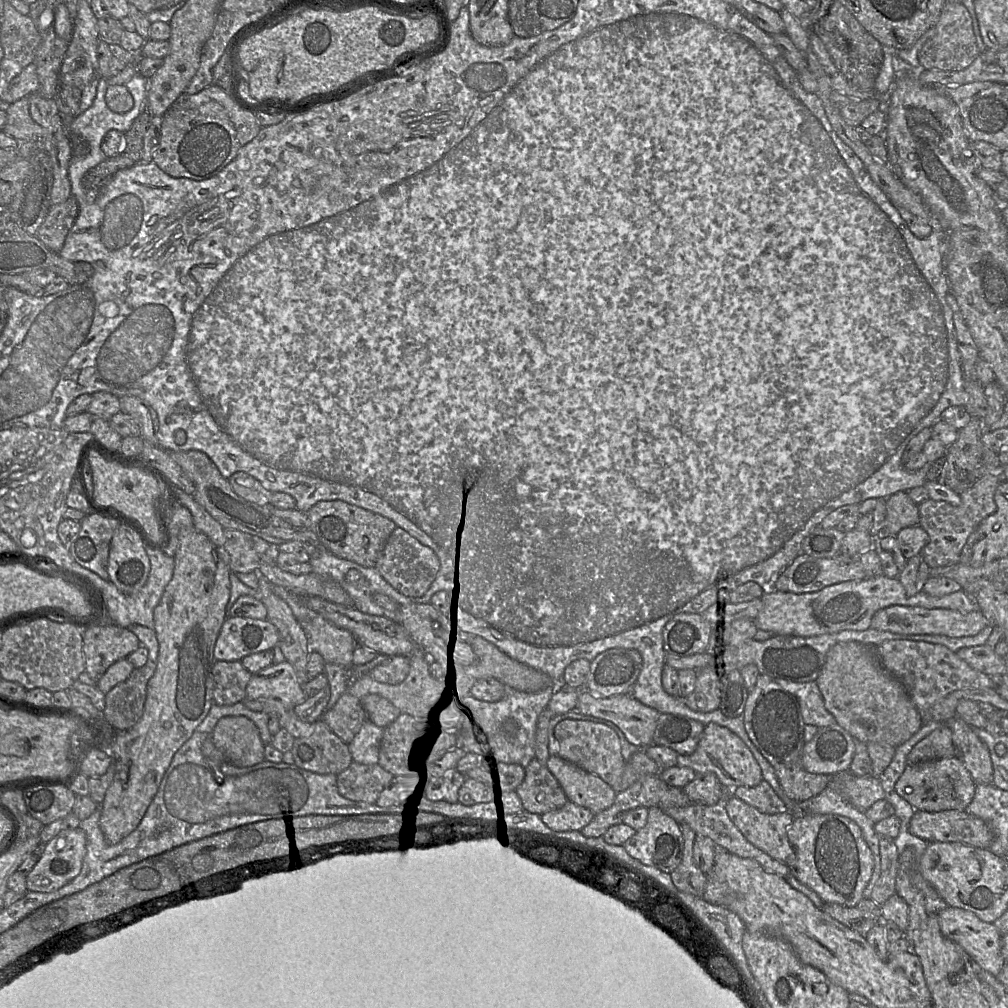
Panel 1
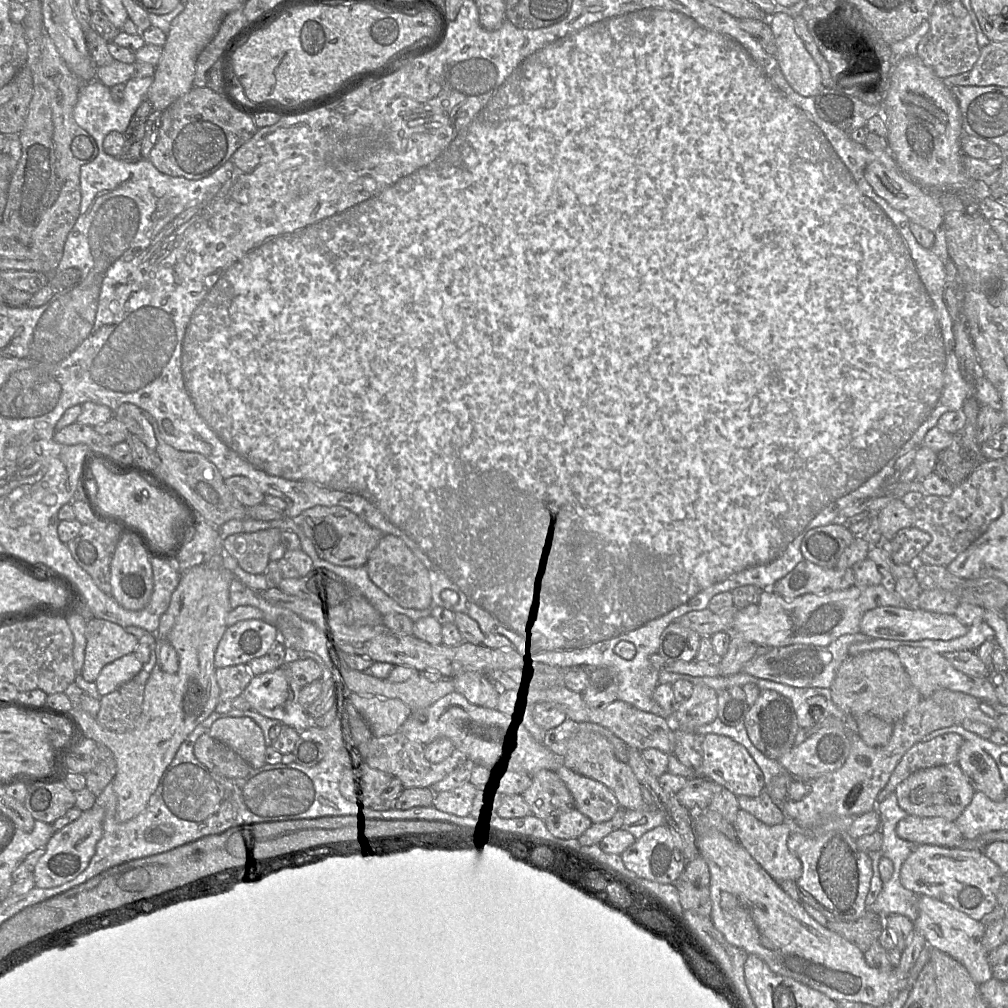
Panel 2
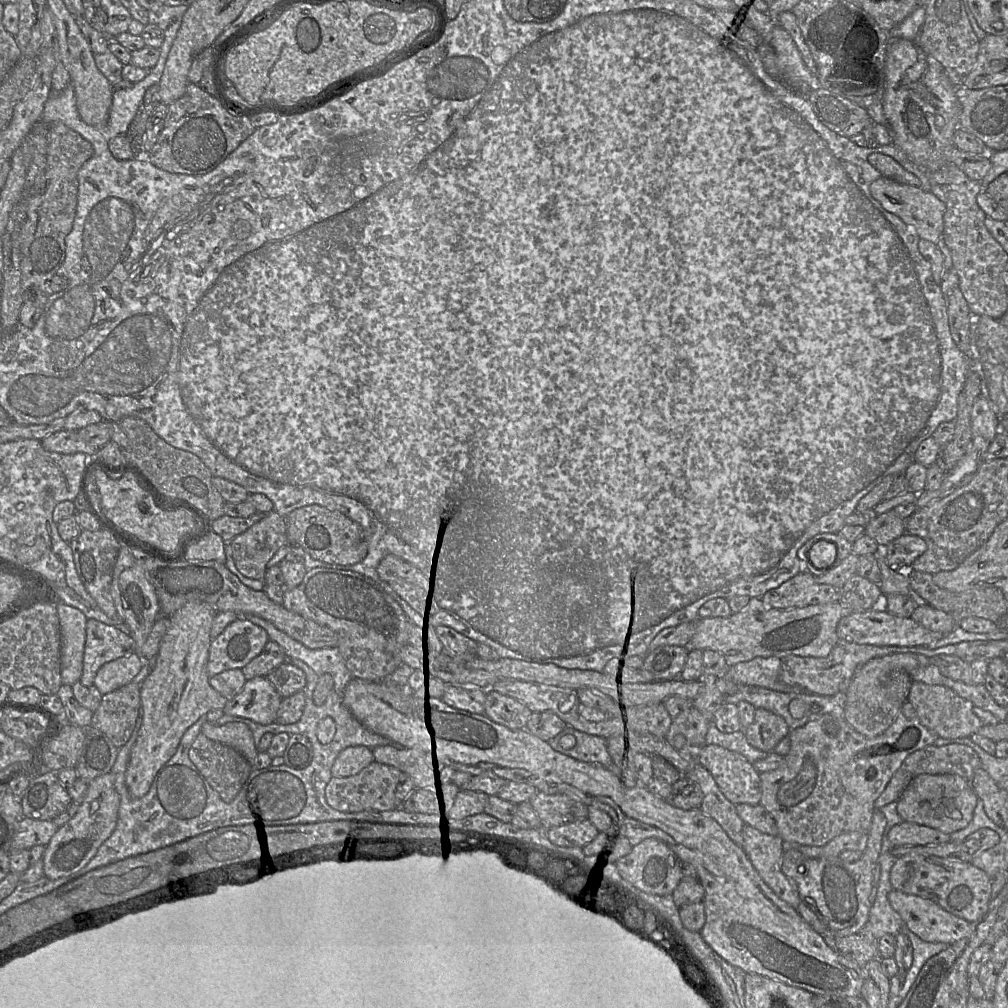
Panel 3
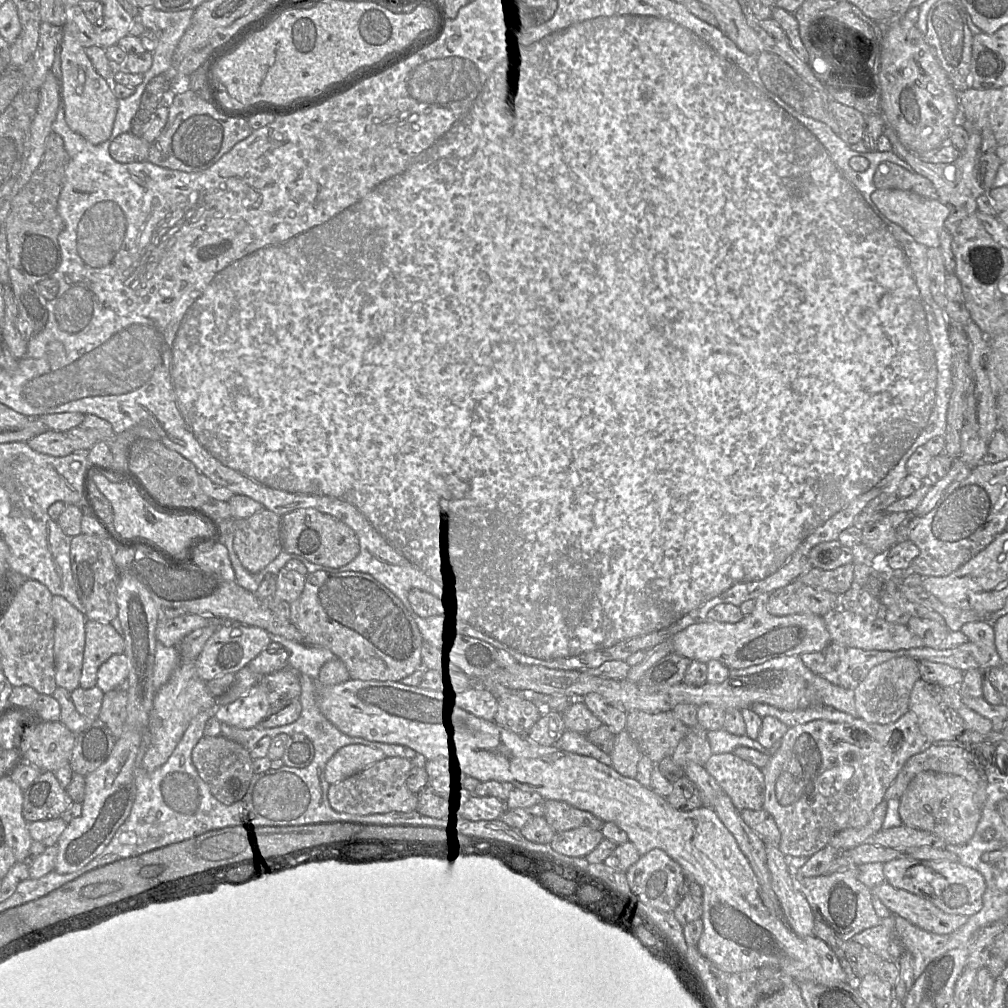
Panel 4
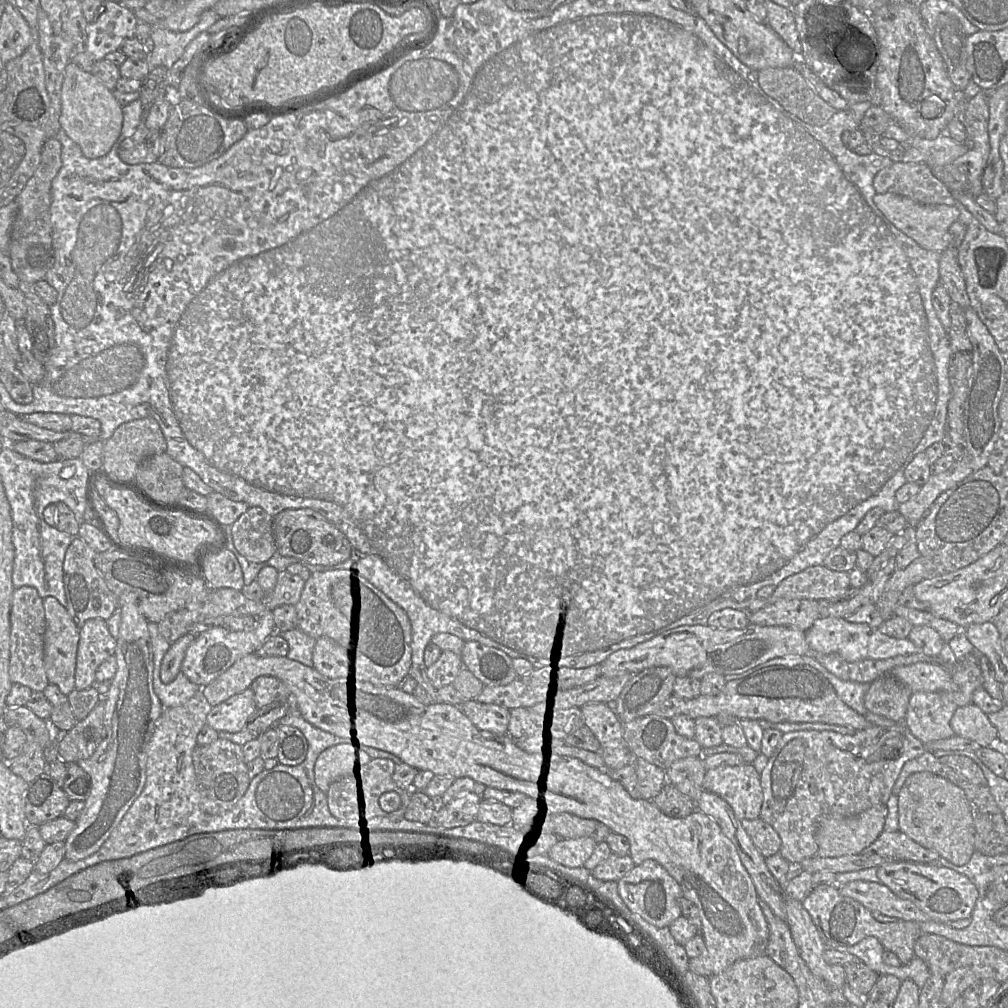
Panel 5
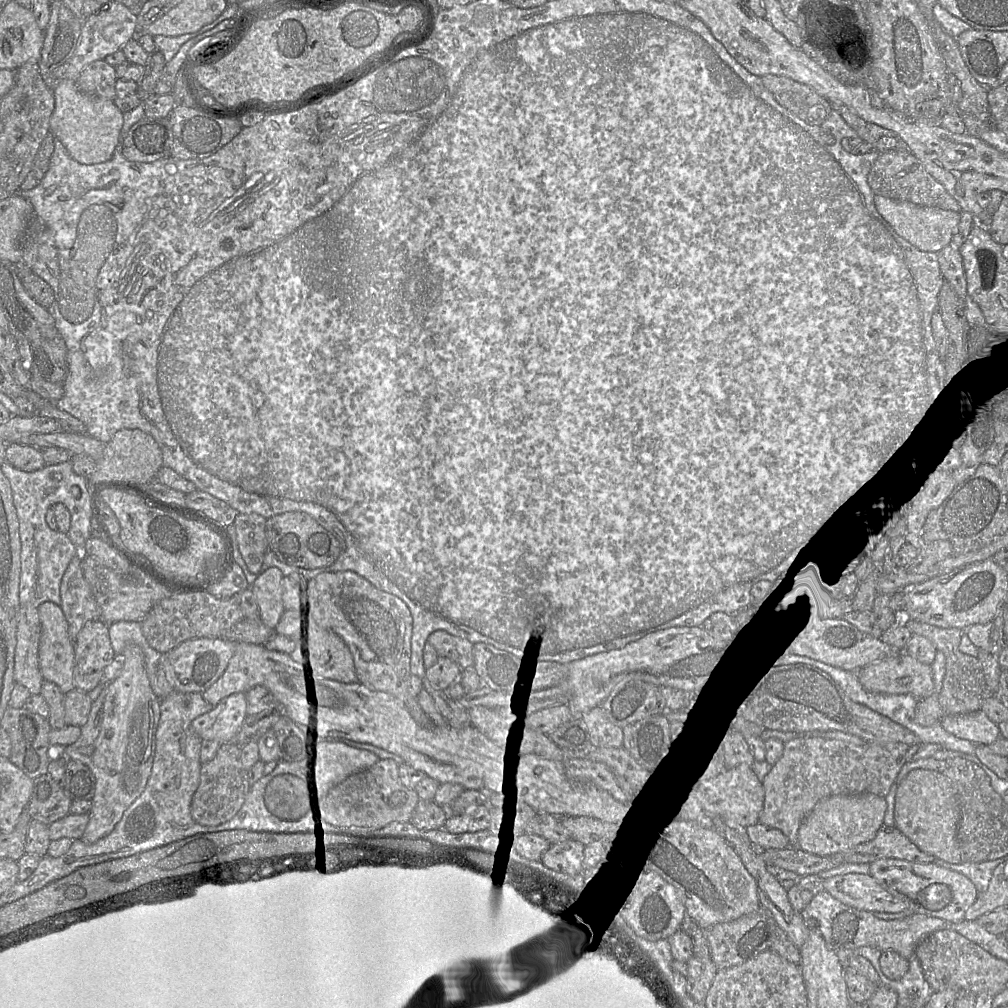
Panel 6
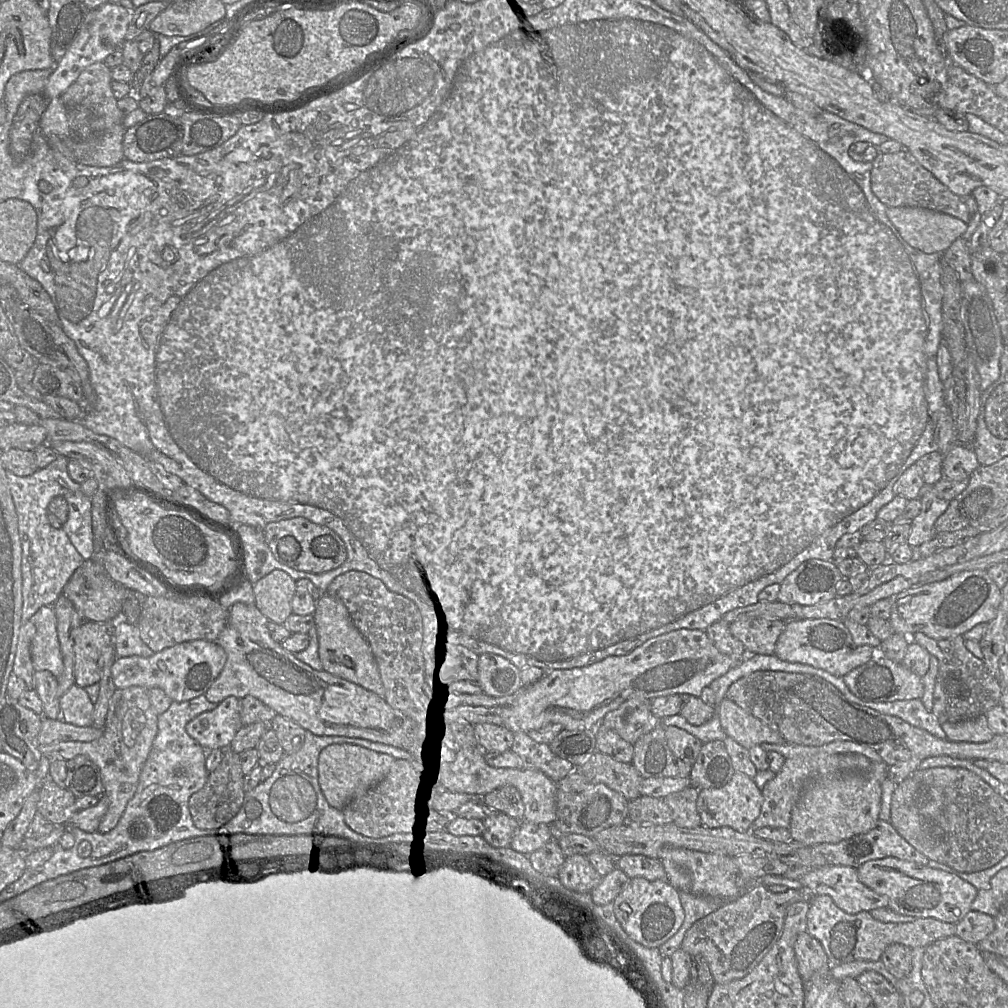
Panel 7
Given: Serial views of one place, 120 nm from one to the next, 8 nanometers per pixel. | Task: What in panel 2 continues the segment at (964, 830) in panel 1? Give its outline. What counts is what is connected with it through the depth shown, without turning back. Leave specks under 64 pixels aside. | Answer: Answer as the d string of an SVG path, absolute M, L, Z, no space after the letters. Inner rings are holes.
M907 815L896 826L901 839L916 845L936 845L947 848L960 847L964 837L955 821L943 817Z

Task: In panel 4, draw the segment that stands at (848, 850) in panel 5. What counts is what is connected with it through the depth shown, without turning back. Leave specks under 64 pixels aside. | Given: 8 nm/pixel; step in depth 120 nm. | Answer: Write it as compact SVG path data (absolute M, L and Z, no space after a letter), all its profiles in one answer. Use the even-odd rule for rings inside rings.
M887 802L879 803L870 817L869 822L860 828L849 828L835 834L828 845L845 852L869 841L876 833L882 830L887 811Z

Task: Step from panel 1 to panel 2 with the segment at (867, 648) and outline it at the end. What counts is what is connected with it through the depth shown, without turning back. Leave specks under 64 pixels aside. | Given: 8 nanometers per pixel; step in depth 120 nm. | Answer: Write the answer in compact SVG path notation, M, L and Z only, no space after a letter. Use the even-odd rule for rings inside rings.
M878 649L848 656L841 664L830 687L833 702L845 714L856 717L870 714L895 723L922 699L912 684L897 654L888 649Z

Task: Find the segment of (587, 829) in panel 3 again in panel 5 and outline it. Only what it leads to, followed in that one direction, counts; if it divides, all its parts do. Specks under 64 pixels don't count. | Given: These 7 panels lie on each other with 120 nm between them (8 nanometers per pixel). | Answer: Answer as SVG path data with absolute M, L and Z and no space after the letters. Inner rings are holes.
M589 837L559 839L549 851L556 862L568 867L582 867L591 857L597 842Z

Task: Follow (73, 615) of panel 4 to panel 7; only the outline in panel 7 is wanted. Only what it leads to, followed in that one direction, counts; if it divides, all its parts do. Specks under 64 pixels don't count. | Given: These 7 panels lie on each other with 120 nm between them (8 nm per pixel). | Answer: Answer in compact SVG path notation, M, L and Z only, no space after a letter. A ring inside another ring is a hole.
M42 606L29 619L36 627L30 652L34 671L49 671L59 678L64 670L53 606Z

